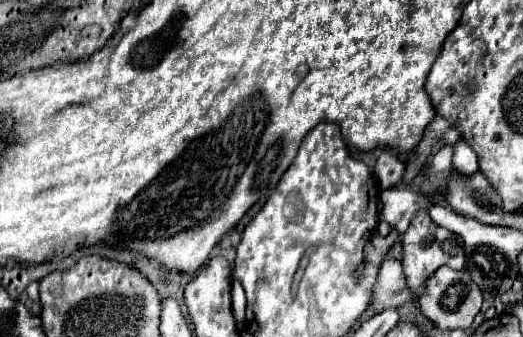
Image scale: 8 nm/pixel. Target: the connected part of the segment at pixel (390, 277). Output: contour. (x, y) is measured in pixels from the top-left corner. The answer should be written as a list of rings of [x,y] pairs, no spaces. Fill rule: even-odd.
[[[386,255],[378,273],[378,283],[374,285],[374,303],[370,303],[370,307],[380,313],[386,307],[400,307],[402,303],[412,301],[412,297],[414,293],[406,285],[400,261]]]

